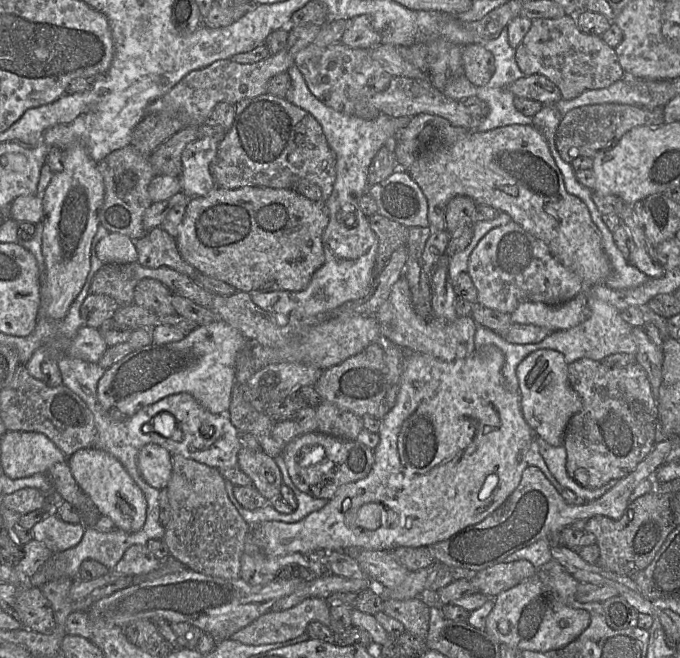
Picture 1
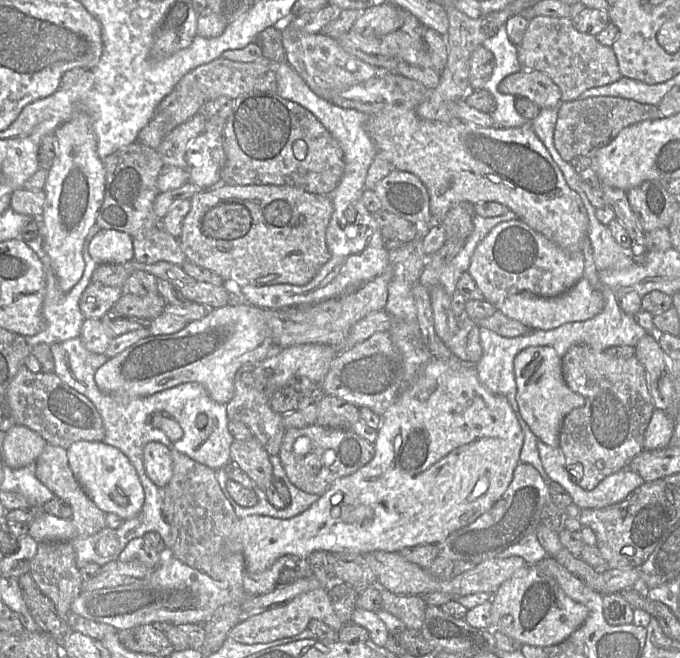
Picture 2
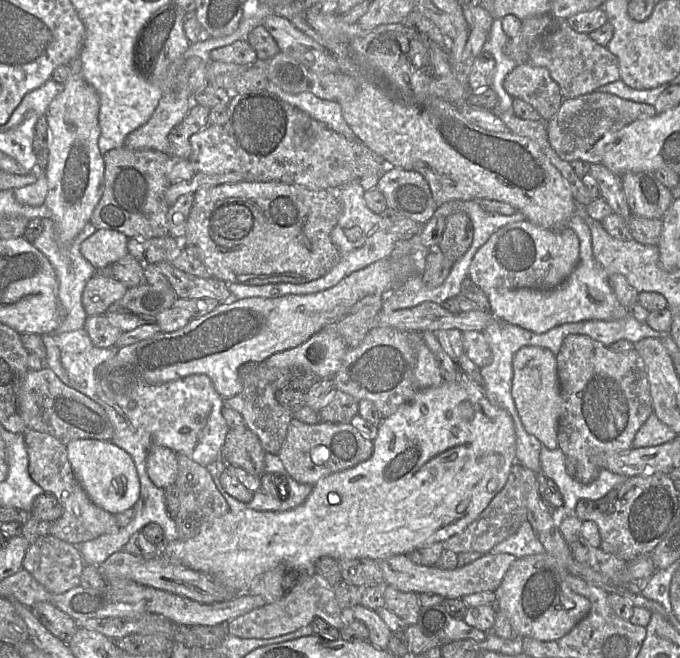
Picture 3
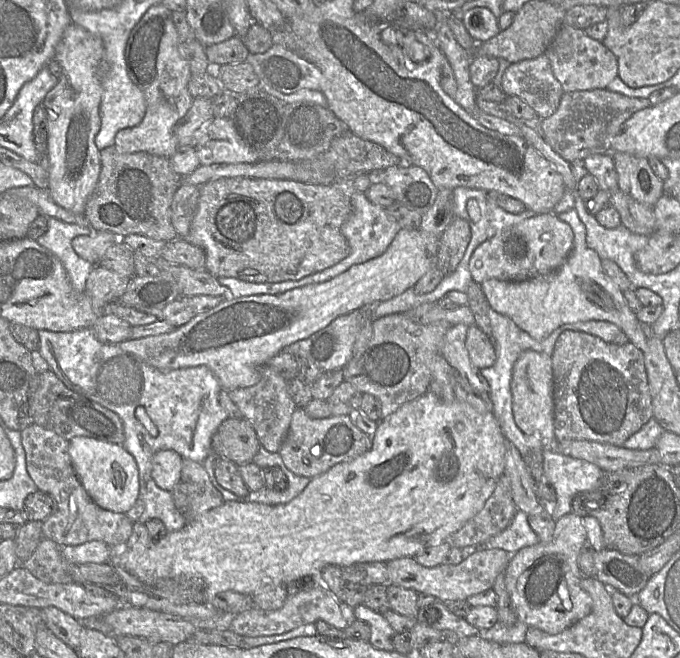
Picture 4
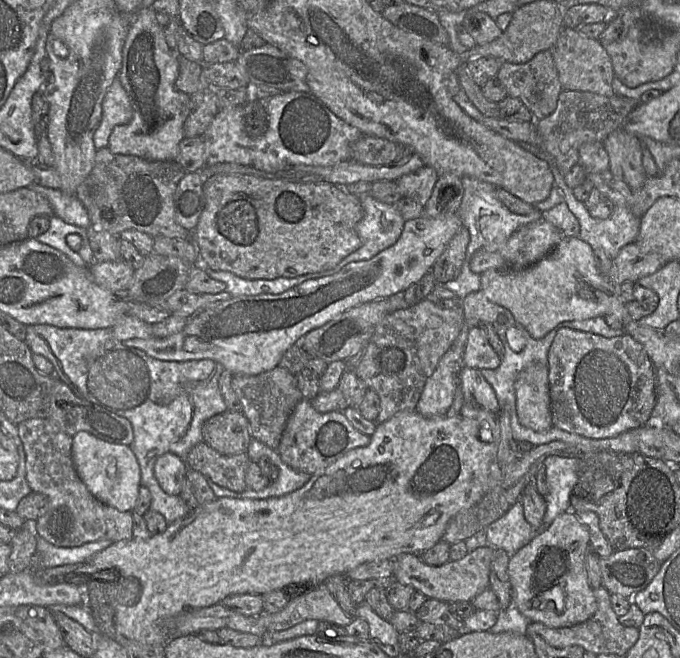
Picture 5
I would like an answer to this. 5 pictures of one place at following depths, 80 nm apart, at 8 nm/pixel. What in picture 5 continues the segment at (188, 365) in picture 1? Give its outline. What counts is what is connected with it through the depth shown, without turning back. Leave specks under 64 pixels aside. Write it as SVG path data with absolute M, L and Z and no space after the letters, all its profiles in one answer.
M457 213L442 218L425 215L405 221L403 231L392 246L369 260L350 262L339 272L317 279L307 280L280 294L258 294L231 297L214 308L199 310L188 319L182 331L168 337L151 339L134 338L122 341L126 346L138 348L147 355L162 361L185 362L211 359L235 374L258 375L272 370L280 363L284 353L311 330L319 328L342 312L363 303L390 298L404 292L431 271L435 261L443 253L449 241L463 227Z

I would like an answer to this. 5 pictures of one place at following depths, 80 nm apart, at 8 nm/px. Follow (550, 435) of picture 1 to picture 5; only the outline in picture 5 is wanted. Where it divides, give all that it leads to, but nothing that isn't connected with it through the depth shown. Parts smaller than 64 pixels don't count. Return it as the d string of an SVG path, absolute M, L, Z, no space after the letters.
M531 363L519 373L514 386L520 424L536 432L549 430L553 422L548 365Z

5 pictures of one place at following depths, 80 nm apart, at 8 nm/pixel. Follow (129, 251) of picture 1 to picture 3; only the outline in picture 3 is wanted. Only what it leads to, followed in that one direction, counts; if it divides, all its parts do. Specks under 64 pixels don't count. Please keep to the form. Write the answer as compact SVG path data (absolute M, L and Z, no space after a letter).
M97 229L81 243L80 252L98 270L111 266L129 253L128 239L116 230Z

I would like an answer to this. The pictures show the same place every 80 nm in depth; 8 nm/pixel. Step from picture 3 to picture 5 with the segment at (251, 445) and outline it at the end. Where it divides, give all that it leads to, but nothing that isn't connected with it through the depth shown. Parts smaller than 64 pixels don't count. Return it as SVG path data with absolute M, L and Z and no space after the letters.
M226 411L209 418L202 427L203 441L217 452L232 456L247 453L250 425L241 411Z

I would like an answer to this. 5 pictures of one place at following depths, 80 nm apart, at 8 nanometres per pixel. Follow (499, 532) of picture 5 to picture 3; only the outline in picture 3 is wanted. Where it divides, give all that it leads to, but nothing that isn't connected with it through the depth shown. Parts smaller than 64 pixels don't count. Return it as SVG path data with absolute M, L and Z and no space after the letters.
M525 521L514 535L494 546L490 553L507 553L514 555L516 558L522 558L543 554L546 551L531 524Z

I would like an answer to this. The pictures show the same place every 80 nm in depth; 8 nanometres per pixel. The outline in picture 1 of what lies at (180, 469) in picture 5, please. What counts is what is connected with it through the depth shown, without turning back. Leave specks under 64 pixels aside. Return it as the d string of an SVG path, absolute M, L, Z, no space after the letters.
M146 444L138 454L138 469L147 484L166 489L172 476L172 454L157 444Z

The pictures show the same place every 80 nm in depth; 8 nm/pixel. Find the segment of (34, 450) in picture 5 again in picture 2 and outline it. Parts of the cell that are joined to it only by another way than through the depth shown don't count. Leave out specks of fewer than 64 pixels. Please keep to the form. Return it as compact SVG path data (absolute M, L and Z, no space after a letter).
M48 444L35 462L35 475L37 479L49 488L53 494L61 500L68 502L72 508L71 521L76 529L75 537L87 537L94 535L106 528L106 513L101 511L87 495L85 490L79 484L69 466L67 450Z

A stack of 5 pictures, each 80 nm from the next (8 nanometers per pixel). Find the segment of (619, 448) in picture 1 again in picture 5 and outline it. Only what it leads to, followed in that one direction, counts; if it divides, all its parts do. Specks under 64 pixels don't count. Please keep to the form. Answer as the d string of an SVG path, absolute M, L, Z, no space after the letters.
M560 328L548 352L553 425L587 438L602 439L650 424L656 403L656 375L644 347L629 334L605 338Z

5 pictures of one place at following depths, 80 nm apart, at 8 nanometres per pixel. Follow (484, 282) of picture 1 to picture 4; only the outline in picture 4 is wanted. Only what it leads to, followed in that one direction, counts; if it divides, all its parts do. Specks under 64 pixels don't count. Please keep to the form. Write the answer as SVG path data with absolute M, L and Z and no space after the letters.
M552 212L537 214L518 224L502 229L480 244L469 262L474 282L481 284L487 279L518 282L547 275L559 269L574 247L571 227Z

